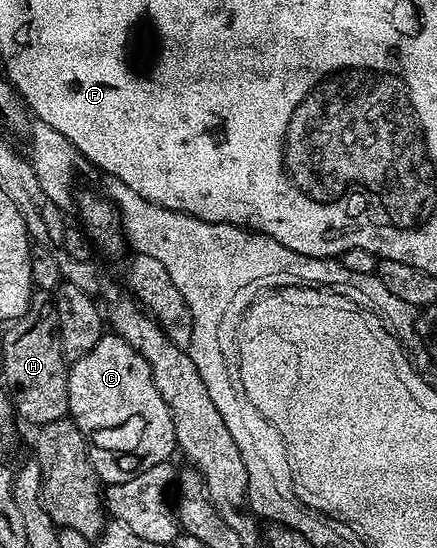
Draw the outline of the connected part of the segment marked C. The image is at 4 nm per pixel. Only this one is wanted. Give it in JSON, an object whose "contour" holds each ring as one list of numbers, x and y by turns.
{"contour":[[114,332,104,333,97,344,85,356,70,363,67,372,69,388,69,417,77,424,77,428,87,439,89,457,100,483,110,484,129,480,134,473,145,472,145,468,153,468,153,464,168,461,176,453,175,433,173,432,173,416,169,412,169,404,161,400,161,392,153,384,153,372,139,352]]}

